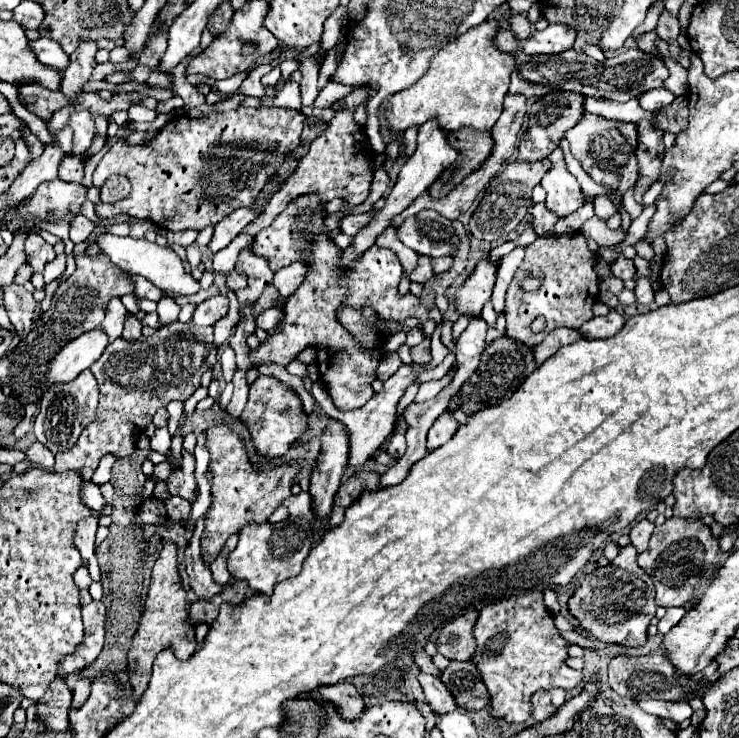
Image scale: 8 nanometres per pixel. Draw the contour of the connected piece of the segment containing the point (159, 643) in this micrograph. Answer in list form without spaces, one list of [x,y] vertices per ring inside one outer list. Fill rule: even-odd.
[[[167,542],[159,552],[159,558],[151,572],[151,586],[145,600],[145,610],[139,620],[139,628],[131,640],[129,654],[127,654],[127,670],[129,670],[129,684],[133,688],[133,698],[139,698],[147,688],[151,678],[151,666],[159,652],[171,648],[179,660],[189,660],[189,656],[197,650],[195,642],[195,628],[187,624],[187,602],[185,590],[181,588],[181,578],[177,572],[177,548],[173,542]]]

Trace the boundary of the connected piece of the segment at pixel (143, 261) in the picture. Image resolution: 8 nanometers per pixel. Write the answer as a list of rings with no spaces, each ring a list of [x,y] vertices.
[[[99,234],[97,236],[97,244],[99,244],[101,252],[111,258],[113,264],[121,266],[123,270],[127,270],[131,274],[137,274],[137,276],[147,278],[149,282],[153,282],[163,292],[163,296],[179,298],[179,296],[197,294],[201,290],[199,282],[191,274],[187,274],[183,270],[181,258],[171,248],[159,246],[157,242],[147,242],[145,238],[135,240],[131,236],[111,236],[111,234]]]

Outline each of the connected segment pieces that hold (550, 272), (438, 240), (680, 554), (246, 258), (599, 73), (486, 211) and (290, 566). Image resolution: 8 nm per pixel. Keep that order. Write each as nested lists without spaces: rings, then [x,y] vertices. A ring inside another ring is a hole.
[[[569,232],[561,236],[545,236],[537,238],[533,244],[525,248],[525,258],[521,268],[517,268],[505,296],[505,320],[507,320],[507,336],[523,342],[525,346],[539,344],[551,330],[555,328],[581,328],[585,322],[593,318],[593,304],[599,294],[599,278],[593,268],[595,256],[587,248],[587,240],[581,232]],[[527,268],[533,274],[543,274],[545,284],[535,292],[523,292],[519,288],[519,280],[527,274]],[[535,318],[545,318],[545,330],[533,332],[529,326]]]
[[[421,210],[419,214],[409,216],[395,230],[397,238],[421,256],[449,256],[451,246],[459,244],[451,220],[435,210]]]
[[[669,518],[665,520],[663,526],[655,528],[649,540],[649,548],[637,556],[637,562],[653,578],[657,590],[655,604],[671,608],[671,606],[683,606],[693,598],[695,588],[699,586],[701,580],[705,580],[717,556],[719,556],[719,542],[717,538],[711,536],[709,526],[701,524],[699,518],[691,520]]]
[[[251,250],[239,252],[235,270],[247,276],[247,286],[241,290],[235,290],[239,306],[253,304],[259,298],[259,294],[265,290],[265,286],[273,282],[273,270],[269,268],[267,260],[261,256],[255,256]]]
[[[637,48],[621,52],[621,60],[615,66],[595,62],[593,58],[579,54],[575,50],[565,50],[559,54],[535,54],[535,56],[517,52],[515,70],[511,74],[511,94],[525,94],[527,98],[531,98],[531,96],[545,96],[553,90],[567,90],[583,96],[627,102],[631,98],[639,98],[647,90],[661,88],[667,76],[669,70],[663,66],[661,58],[655,58],[653,54]]]
[[[545,158],[541,162],[533,162],[533,164],[525,164],[525,162],[515,162],[511,166],[511,178],[509,178],[509,164],[501,170],[501,174],[487,186],[479,208],[473,212],[471,222],[467,224],[467,230],[471,234],[471,238],[477,240],[485,240],[485,242],[495,242],[499,238],[503,238],[505,234],[513,232],[519,222],[527,216],[529,206],[531,206],[531,190],[533,186],[537,186],[543,178],[543,174],[551,168],[551,162]]]
[[[293,522],[279,524],[249,524],[239,532],[237,548],[227,558],[227,570],[235,580],[247,582],[251,592],[255,594],[273,594],[273,586],[281,580],[293,578],[301,572],[301,566],[313,548],[313,532],[311,528],[295,526]]]

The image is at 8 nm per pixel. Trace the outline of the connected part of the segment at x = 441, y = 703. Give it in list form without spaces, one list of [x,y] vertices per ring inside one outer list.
[[[419,672],[417,676],[421,688],[423,688],[423,694],[425,694],[425,700],[431,704],[433,710],[461,710],[463,714],[469,714],[467,710],[459,708],[453,700],[453,696],[449,694],[449,690],[445,688],[445,684],[435,676],[435,674],[425,674],[425,672]]]

